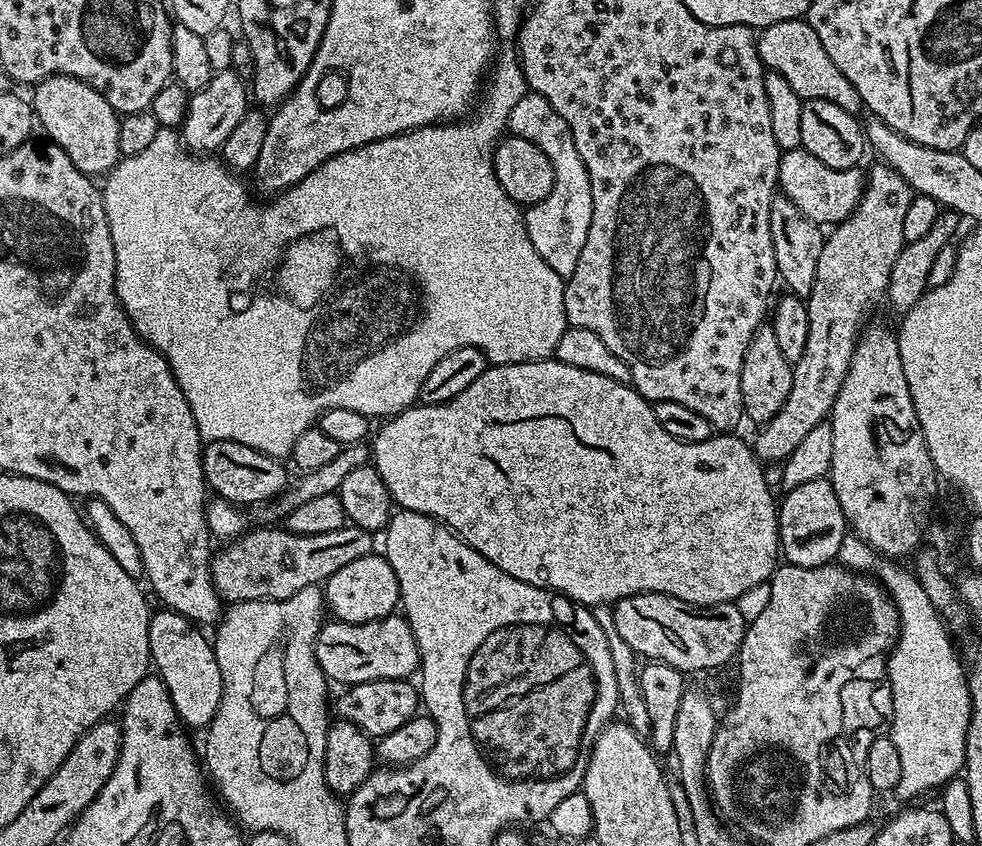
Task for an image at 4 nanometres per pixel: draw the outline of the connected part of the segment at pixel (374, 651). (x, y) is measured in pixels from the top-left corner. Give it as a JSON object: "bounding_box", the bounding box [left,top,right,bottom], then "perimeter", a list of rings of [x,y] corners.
{"bounding_box":[316,614,420,686],"perimeter":[[[400,614],[361,624],[325,623],[316,639],[316,657],[329,681],[336,683],[337,680],[340,686],[375,680],[403,680],[420,667],[420,647],[412,627]]]}

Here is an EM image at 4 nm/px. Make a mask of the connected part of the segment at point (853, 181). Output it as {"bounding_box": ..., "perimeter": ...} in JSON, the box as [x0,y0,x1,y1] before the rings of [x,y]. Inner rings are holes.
{"bounding_box":[778,147,866,226],"perimeter":[[[799,147],[781,155],[778,188],[783,196],[794,202],[794,206],[798,206],[798,210],[802,210],[802,214],[806,214],[806,218],[821,226],[835,226],[845,223],[860,205],[860,197],[864,195],[866,187],[866,176],[860,171],[859,167],[834,170]]]}

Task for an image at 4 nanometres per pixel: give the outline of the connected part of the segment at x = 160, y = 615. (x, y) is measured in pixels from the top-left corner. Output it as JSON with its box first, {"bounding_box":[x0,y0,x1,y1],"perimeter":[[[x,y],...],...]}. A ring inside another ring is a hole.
{"bounding_box":[148,608,222,728],"perimeter":[[[160,608],[149,617],[148,641],[151,663],[167,686],[176,715],[185,727],[206,728],[221,704],[222,674],[213,643],[192,621],[172,609]]]}

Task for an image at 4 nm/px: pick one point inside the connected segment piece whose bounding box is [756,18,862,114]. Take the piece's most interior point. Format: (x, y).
(790, 48)

